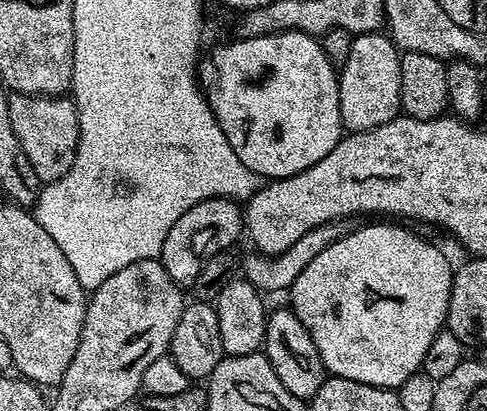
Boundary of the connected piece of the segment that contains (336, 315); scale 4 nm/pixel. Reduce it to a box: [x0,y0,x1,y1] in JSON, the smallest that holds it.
[287,225,454,388]

